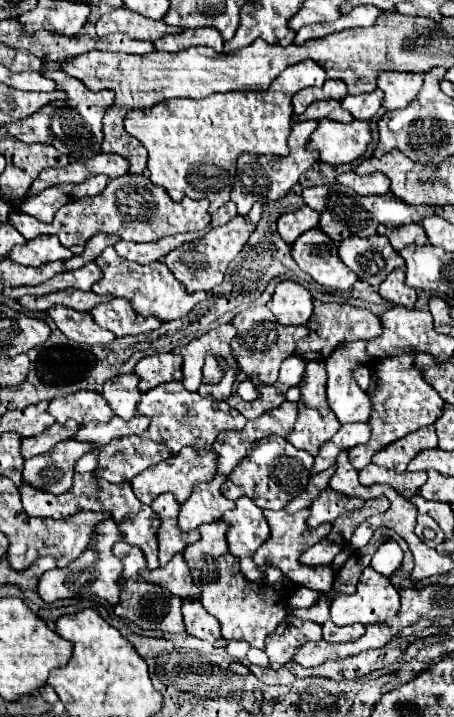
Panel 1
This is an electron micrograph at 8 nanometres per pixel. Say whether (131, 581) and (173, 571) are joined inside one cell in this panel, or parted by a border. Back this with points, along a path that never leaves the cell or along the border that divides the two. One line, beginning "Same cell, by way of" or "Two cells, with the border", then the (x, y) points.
Two cells, with the border (146, 568), (141, 569), (140, 572), (146, 582), (167, 588), (174, 596), (179, 596), (183, 599)

